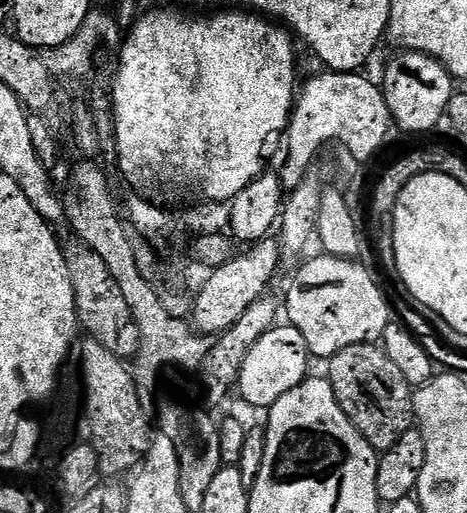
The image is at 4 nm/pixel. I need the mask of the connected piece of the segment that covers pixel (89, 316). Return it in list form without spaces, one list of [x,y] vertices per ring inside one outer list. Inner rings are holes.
[[[72,241],[73,243],[65,243],[63,250],[65,260],[67,261],[67,273],[71,277],[71,289],[75,293],[75,305],[77,306],[77,322],[80,330],[86,336],[95,341],[99,341],[99,345],[103,345],[103,349],[114,358],[129,361],[134,358],[139,343],[139,333],[133,325],[131,311],[127,307],[127,302],[123,299],[122,290],[119,289],[118,282],[111,277],[111,272],[107,269],[107,265],[103,262],[102,257],[98,253],[89,248],[85,243],[80,241]]]

